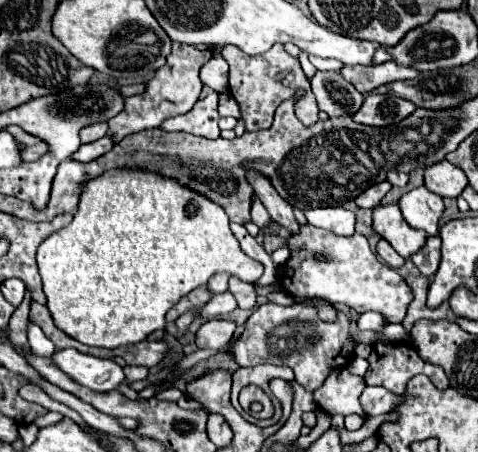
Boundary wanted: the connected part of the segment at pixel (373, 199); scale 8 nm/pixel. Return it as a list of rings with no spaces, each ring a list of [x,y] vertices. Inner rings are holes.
[[[383,181],[383,183],[377,183],[377,185],[373,185],[373,187],[369,187],[367,191],[363,191],[357,199],[355,199],[355,203],[359,205],[359,207],[367,207],[367,209],[373,209],[375,205],[379,205],[379,201],[385,197],[385,193],[391,189],[391,185],[387,183],[387,181]]]

